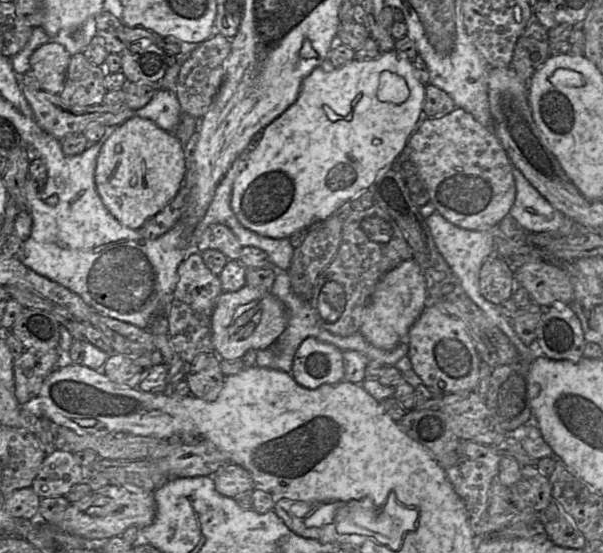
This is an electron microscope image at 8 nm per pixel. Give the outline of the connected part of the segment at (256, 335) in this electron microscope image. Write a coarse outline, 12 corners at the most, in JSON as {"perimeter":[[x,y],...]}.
{"perimeter":[[249,285],[223,291],[211,317],[214,351],[238,360],[283,333],[284,304]]}

